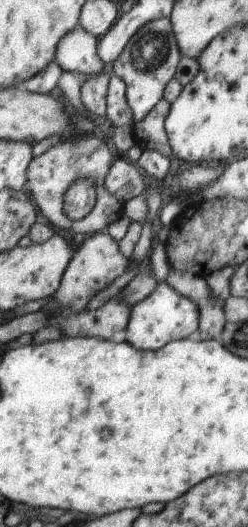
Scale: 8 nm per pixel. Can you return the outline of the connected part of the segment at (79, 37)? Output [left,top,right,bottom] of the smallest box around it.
[54,24,109,75]

